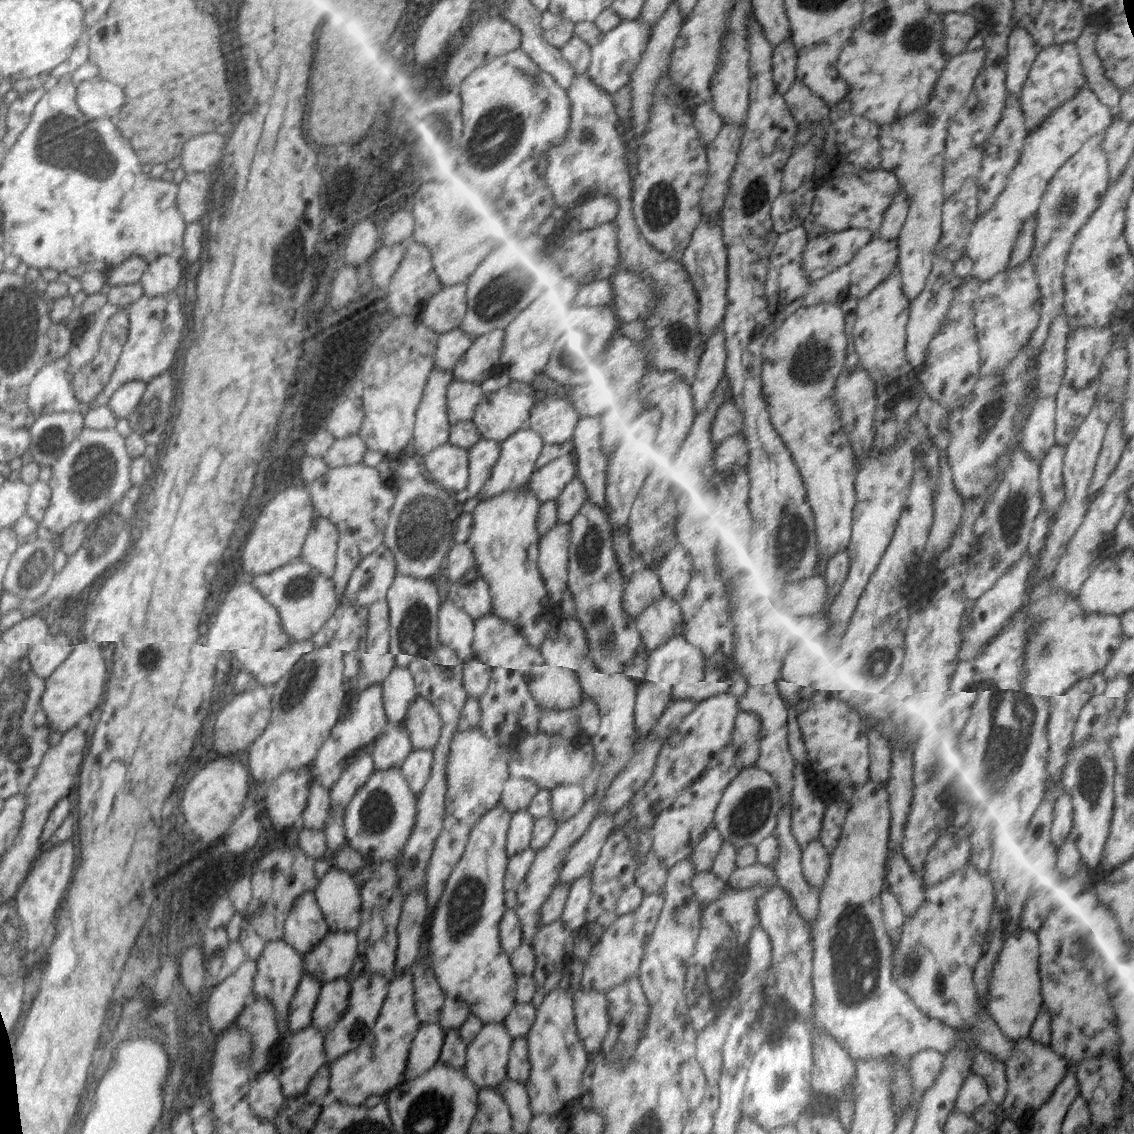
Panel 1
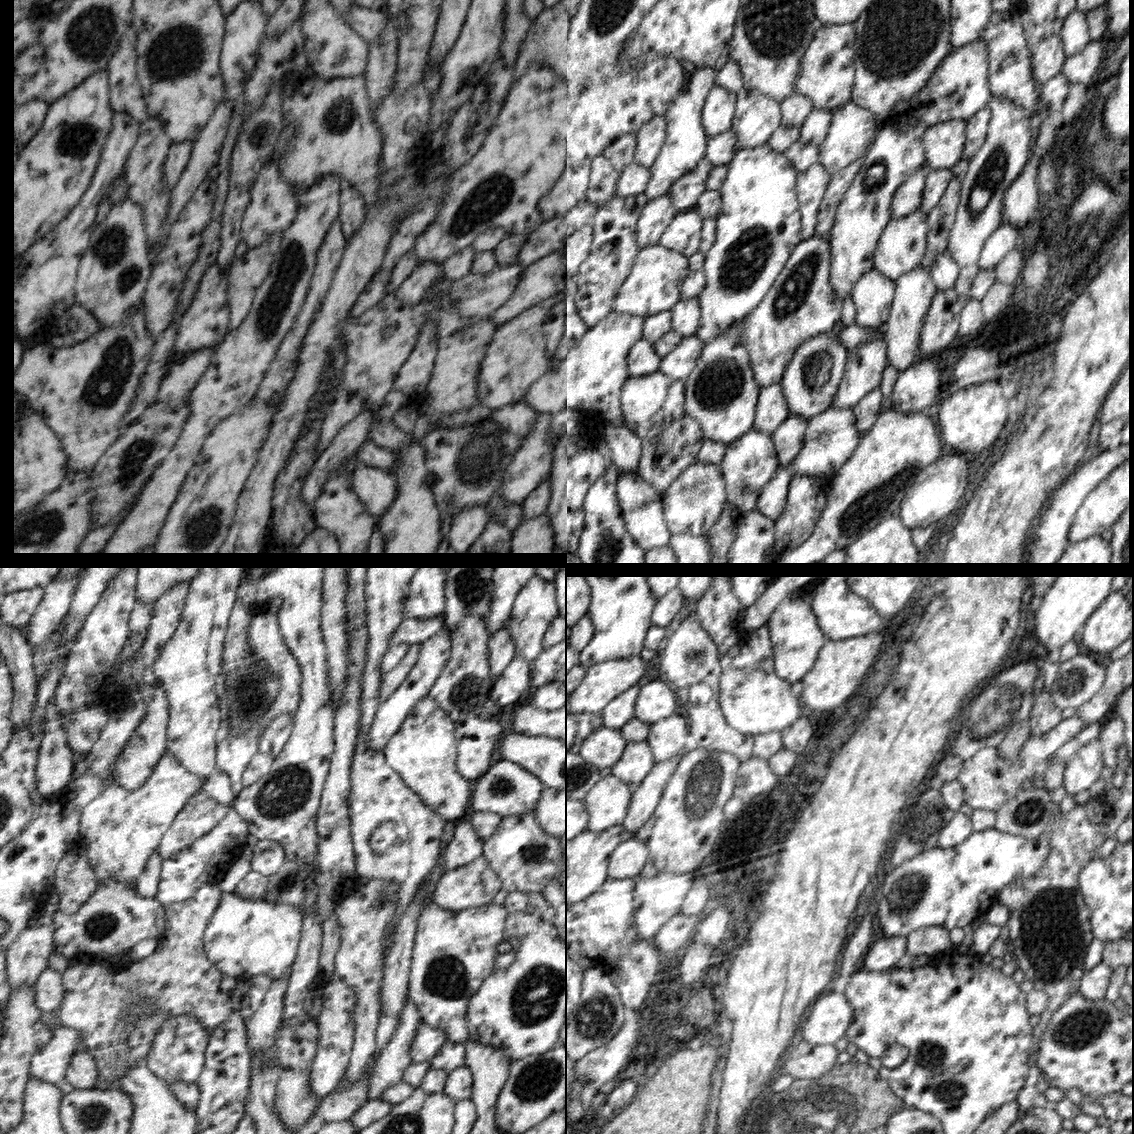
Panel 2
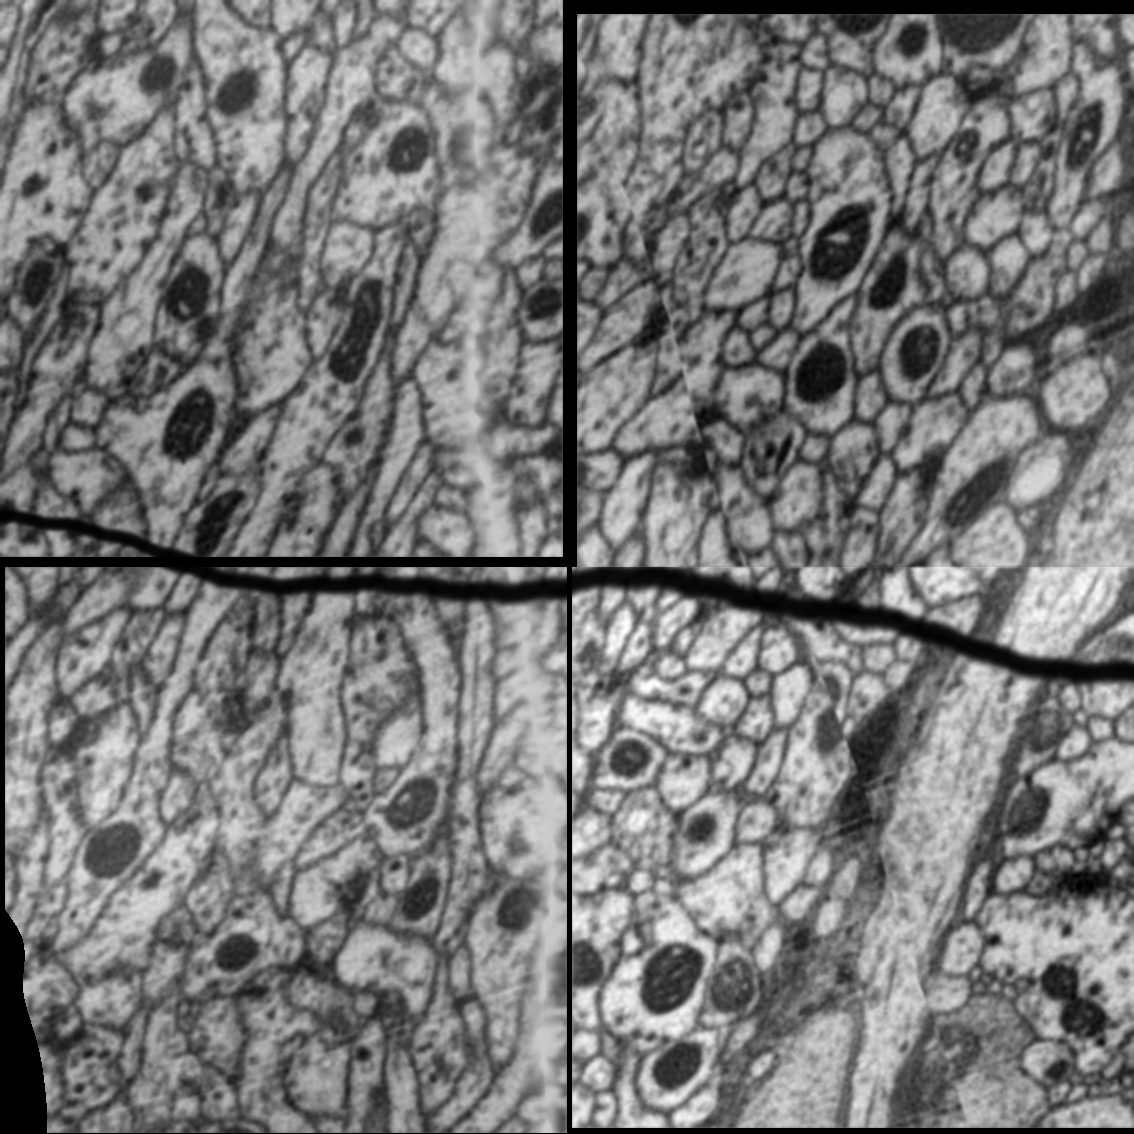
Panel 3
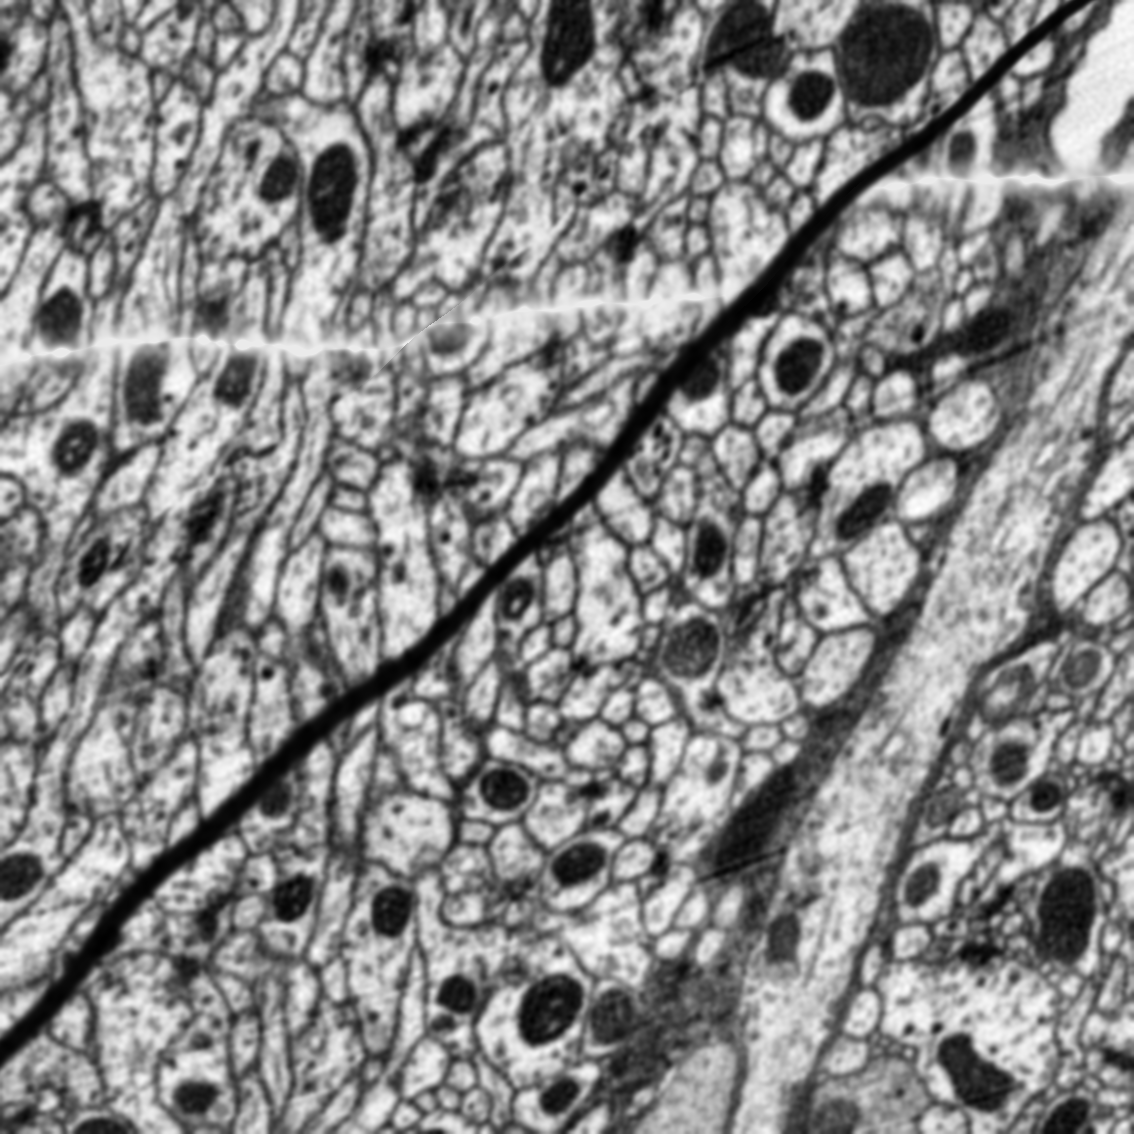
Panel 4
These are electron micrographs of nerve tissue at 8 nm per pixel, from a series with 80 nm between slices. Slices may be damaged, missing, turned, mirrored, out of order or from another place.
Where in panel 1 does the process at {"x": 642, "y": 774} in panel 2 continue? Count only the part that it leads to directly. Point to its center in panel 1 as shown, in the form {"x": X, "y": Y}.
{"x": 461, "y": 398}

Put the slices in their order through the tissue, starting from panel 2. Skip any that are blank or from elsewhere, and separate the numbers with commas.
2, 3, 4, 1

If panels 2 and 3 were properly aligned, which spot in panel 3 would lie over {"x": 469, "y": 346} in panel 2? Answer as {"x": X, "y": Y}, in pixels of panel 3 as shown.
{"x": 546, "y": 362}

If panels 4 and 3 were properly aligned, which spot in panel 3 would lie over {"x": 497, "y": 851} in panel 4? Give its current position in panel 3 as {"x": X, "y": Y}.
{"x": 620, "y": 817}

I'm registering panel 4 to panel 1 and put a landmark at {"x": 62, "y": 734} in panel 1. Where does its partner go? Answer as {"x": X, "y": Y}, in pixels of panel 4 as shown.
{"x": 1108, "y": 506}

